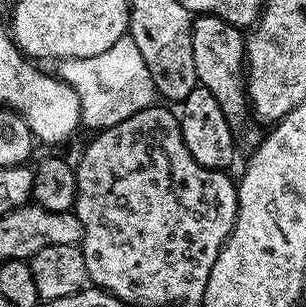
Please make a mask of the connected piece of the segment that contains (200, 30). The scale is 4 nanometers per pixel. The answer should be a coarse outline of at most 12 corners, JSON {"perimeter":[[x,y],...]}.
{"perimeter":[[192,17],[200,87],[229,123],[247,116],[246,37],[223,18]]}

